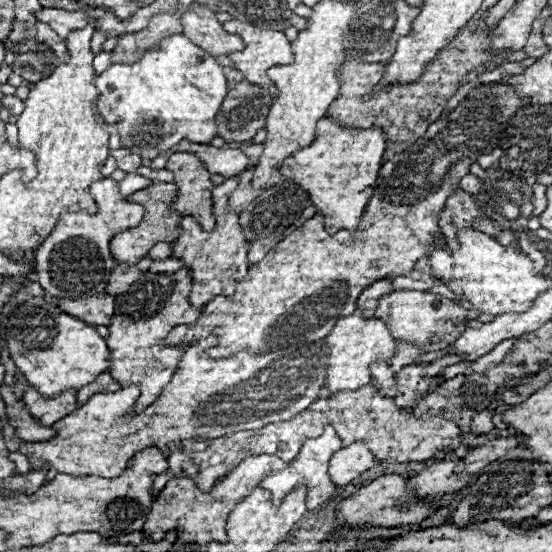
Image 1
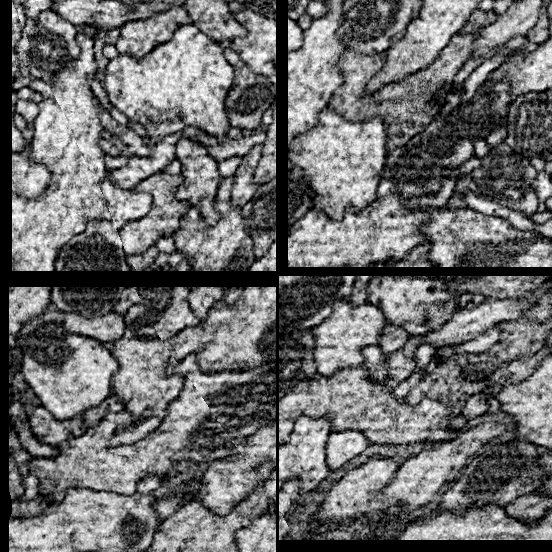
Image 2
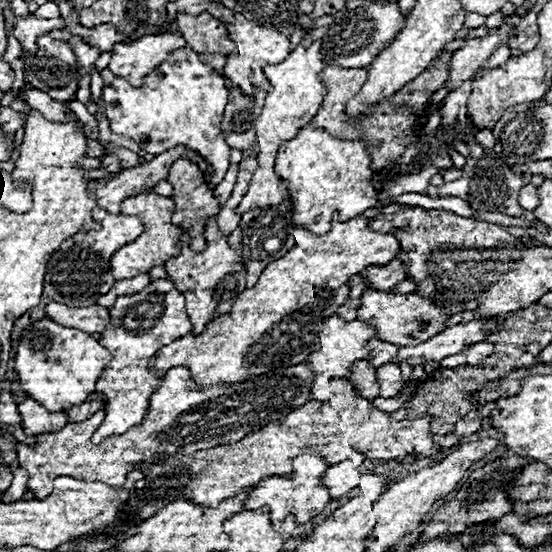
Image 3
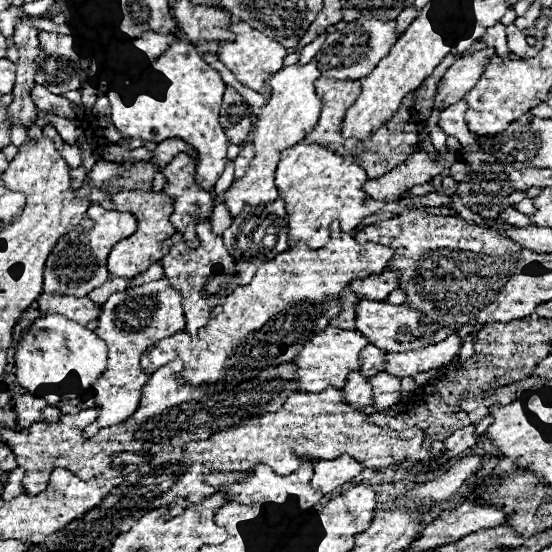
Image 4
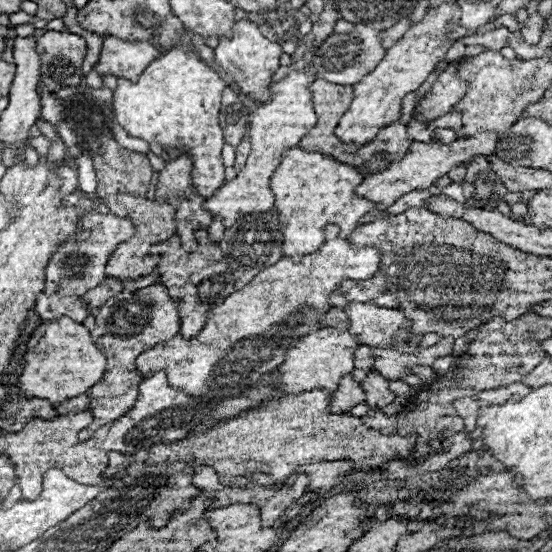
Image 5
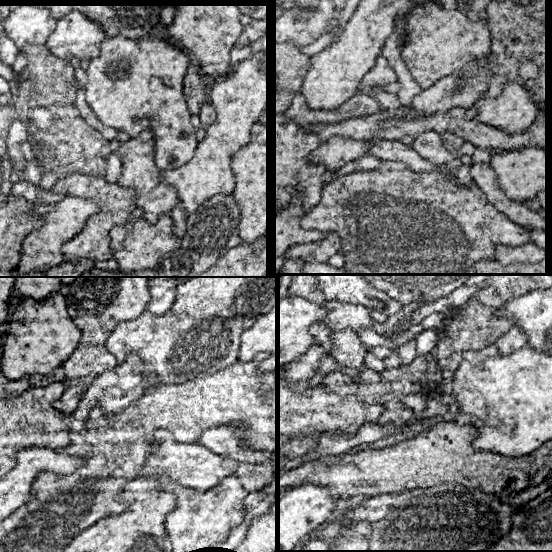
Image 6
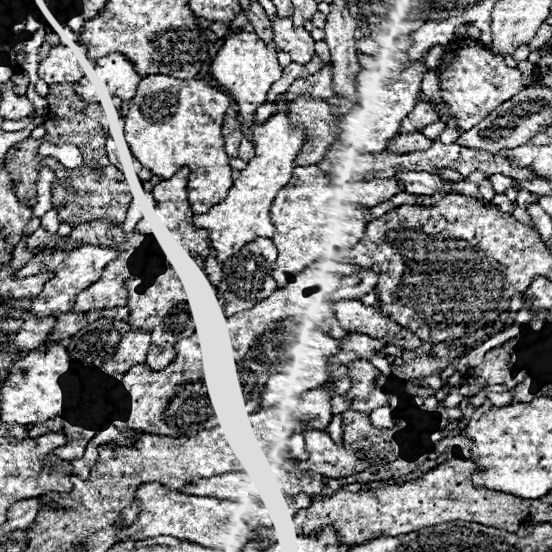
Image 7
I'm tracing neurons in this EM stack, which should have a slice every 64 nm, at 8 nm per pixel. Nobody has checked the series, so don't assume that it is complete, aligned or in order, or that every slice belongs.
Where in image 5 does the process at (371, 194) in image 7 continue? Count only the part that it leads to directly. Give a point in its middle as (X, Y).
(425, 163)

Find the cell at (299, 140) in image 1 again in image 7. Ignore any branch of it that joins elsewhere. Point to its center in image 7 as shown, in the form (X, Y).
(247, 215)

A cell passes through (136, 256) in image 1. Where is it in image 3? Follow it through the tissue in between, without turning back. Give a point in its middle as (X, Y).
(159, 242)

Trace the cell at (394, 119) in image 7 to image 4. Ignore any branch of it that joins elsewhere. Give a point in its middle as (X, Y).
(429, 40)

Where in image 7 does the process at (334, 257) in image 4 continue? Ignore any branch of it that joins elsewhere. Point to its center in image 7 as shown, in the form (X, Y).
(199, 390)

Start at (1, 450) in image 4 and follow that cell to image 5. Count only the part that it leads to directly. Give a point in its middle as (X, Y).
(2, 469)

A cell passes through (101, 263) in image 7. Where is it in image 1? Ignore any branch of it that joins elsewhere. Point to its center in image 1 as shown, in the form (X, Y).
(74, 262)

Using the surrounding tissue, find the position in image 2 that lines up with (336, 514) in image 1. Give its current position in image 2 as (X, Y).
(335, 494)

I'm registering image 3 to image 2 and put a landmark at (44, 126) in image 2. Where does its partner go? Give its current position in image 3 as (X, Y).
(31, 132)

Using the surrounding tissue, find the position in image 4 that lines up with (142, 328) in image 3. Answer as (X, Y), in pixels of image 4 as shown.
(140, 320)

